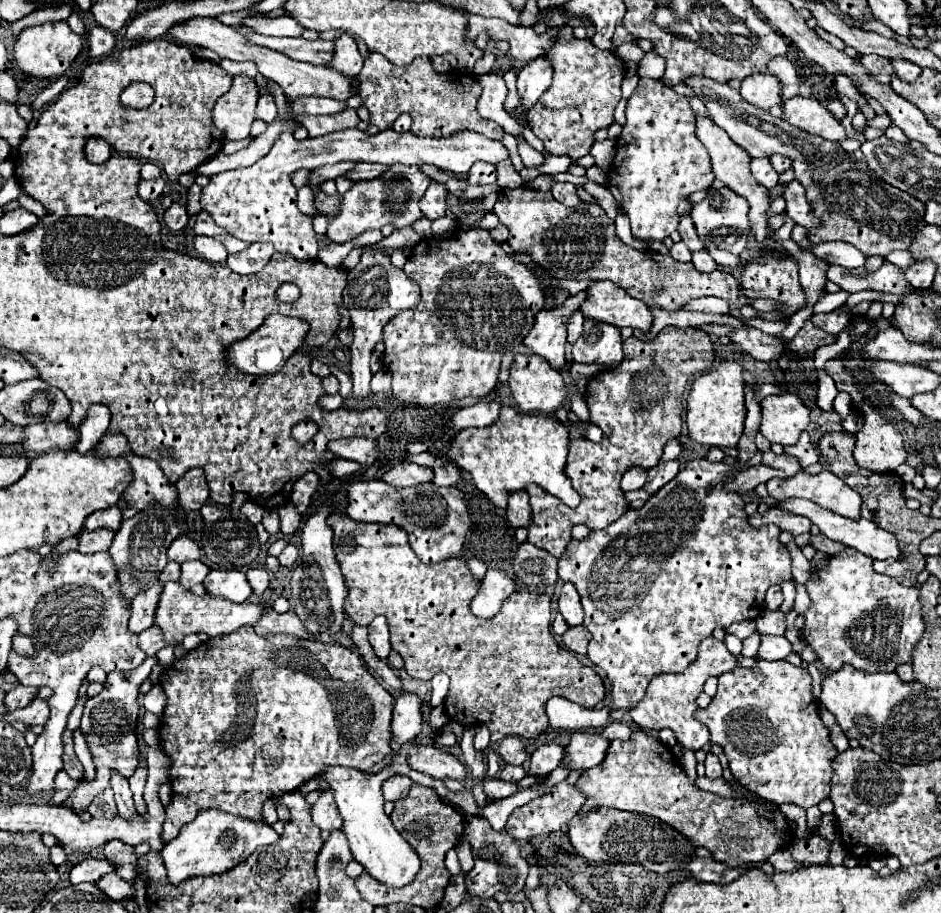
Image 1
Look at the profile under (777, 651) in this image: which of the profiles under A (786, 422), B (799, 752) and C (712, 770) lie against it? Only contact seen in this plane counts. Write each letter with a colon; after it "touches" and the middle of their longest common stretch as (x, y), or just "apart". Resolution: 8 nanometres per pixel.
A: apart
B: touches (770, 660)
C: apart

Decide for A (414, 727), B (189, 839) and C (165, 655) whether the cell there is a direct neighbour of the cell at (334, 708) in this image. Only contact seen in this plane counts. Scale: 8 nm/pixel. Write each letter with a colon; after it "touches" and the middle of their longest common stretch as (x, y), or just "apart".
A: touches (389, 736)
B: touches (220, 810)
C: touches (169, 664)

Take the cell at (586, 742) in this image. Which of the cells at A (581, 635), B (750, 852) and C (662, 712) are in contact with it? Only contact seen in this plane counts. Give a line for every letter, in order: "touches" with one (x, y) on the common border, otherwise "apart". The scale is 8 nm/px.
A: apart
B: touches (600, 761)
C: apart

